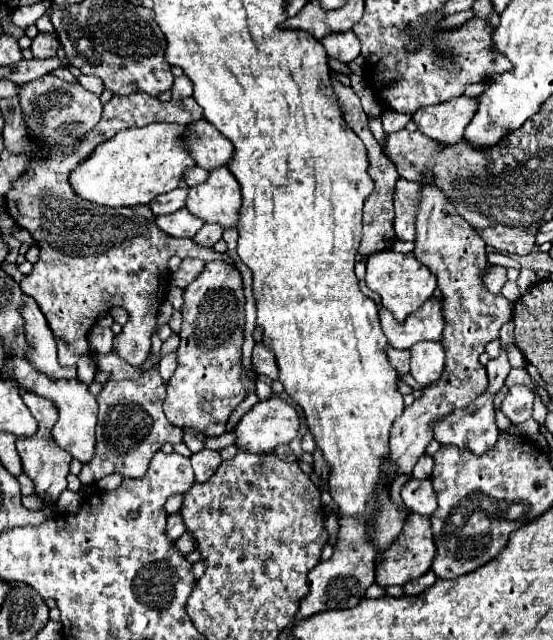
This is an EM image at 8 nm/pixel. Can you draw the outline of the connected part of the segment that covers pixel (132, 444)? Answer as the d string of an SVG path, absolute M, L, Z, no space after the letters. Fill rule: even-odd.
M116 353L98 357L98 369L112 373L104 383L104 389L96 395L98 399L98 425L96 425L96 453L78 475L82 485L92 485L110 473L138 479L148 471L152 455L164 443L180 443L182 429L168 423L162 411L162 397L166 395L166 383L158 369L140 373L138 369L124 363Z

